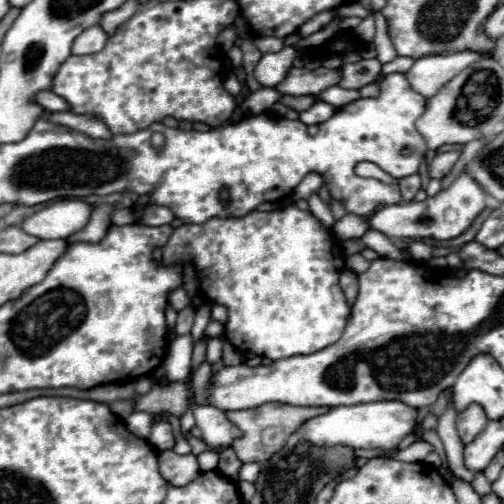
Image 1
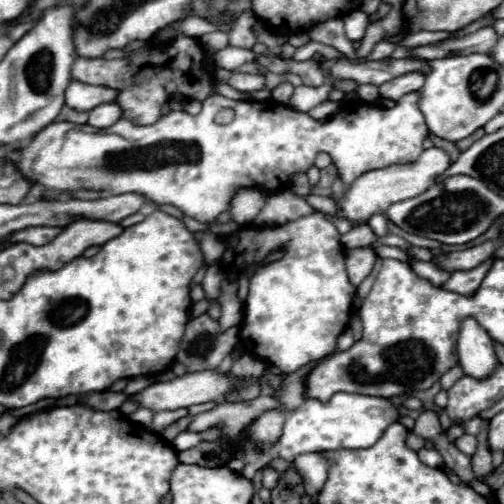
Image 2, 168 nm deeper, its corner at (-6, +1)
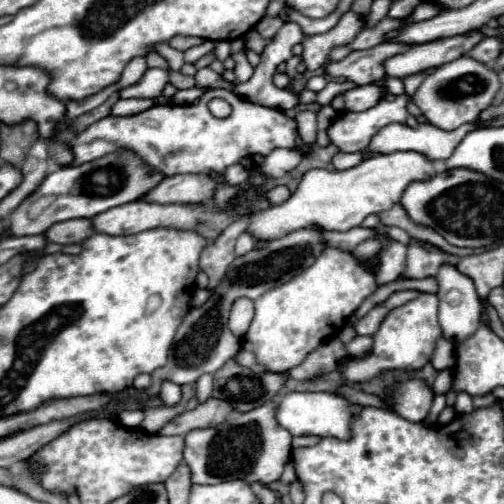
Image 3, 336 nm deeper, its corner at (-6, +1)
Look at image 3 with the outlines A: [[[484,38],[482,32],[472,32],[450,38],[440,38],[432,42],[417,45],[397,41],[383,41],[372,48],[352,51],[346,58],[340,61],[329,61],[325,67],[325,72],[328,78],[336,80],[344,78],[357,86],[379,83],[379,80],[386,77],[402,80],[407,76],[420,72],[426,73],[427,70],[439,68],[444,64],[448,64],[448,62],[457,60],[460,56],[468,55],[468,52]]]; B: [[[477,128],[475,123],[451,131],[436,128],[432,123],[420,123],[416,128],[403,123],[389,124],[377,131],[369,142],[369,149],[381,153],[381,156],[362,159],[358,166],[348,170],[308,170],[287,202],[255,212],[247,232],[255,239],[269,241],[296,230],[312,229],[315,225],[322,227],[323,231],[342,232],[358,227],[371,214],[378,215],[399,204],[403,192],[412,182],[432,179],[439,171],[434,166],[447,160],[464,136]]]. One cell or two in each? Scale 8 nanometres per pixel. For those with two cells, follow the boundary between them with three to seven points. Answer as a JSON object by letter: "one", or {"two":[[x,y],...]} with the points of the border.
{"A":{"two":[[414,45],[402,53],[392,55],[382,64],[386,76]]},"B":{"two":[[381,155],[383,153],[412,151],[418,152],[437,162]]}}

